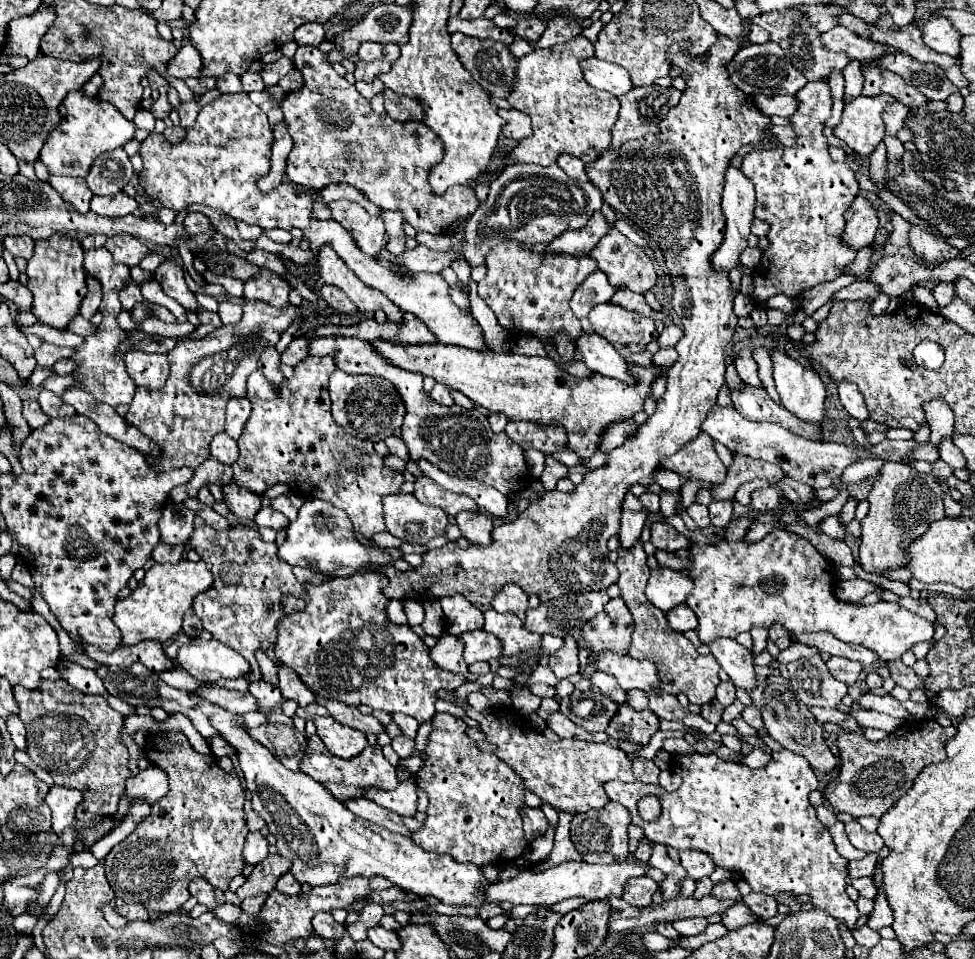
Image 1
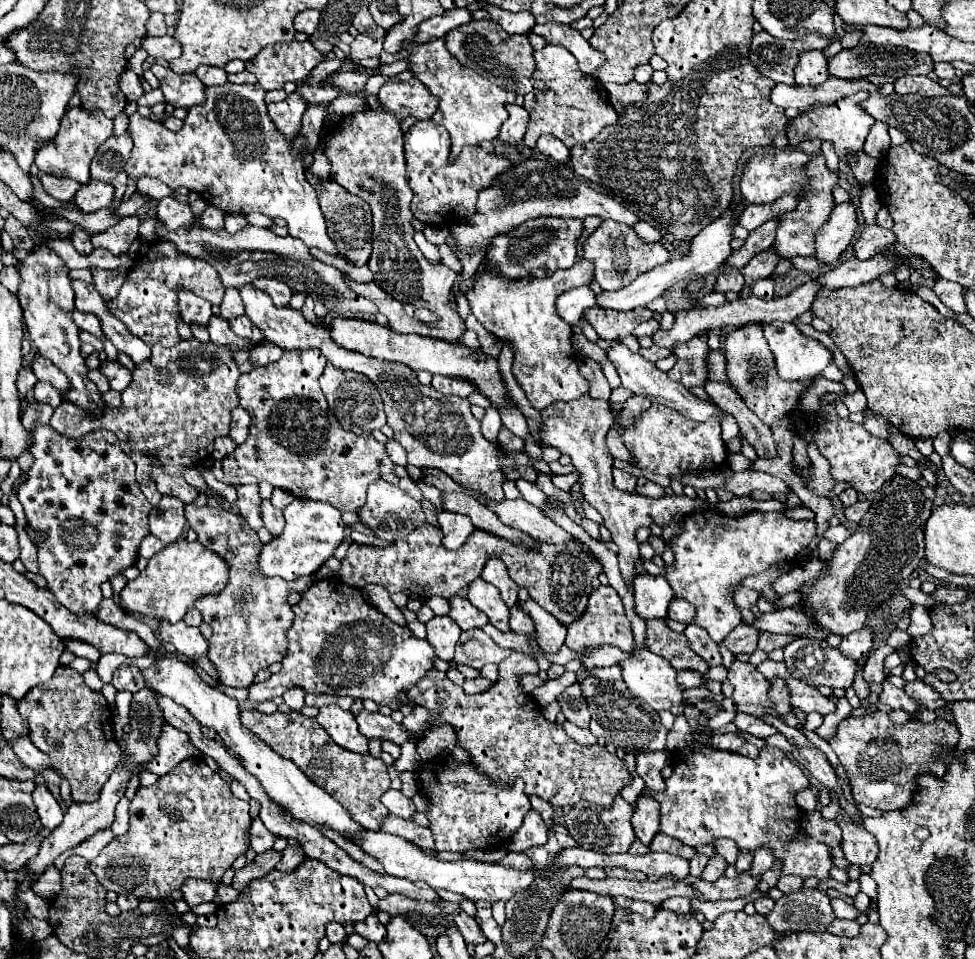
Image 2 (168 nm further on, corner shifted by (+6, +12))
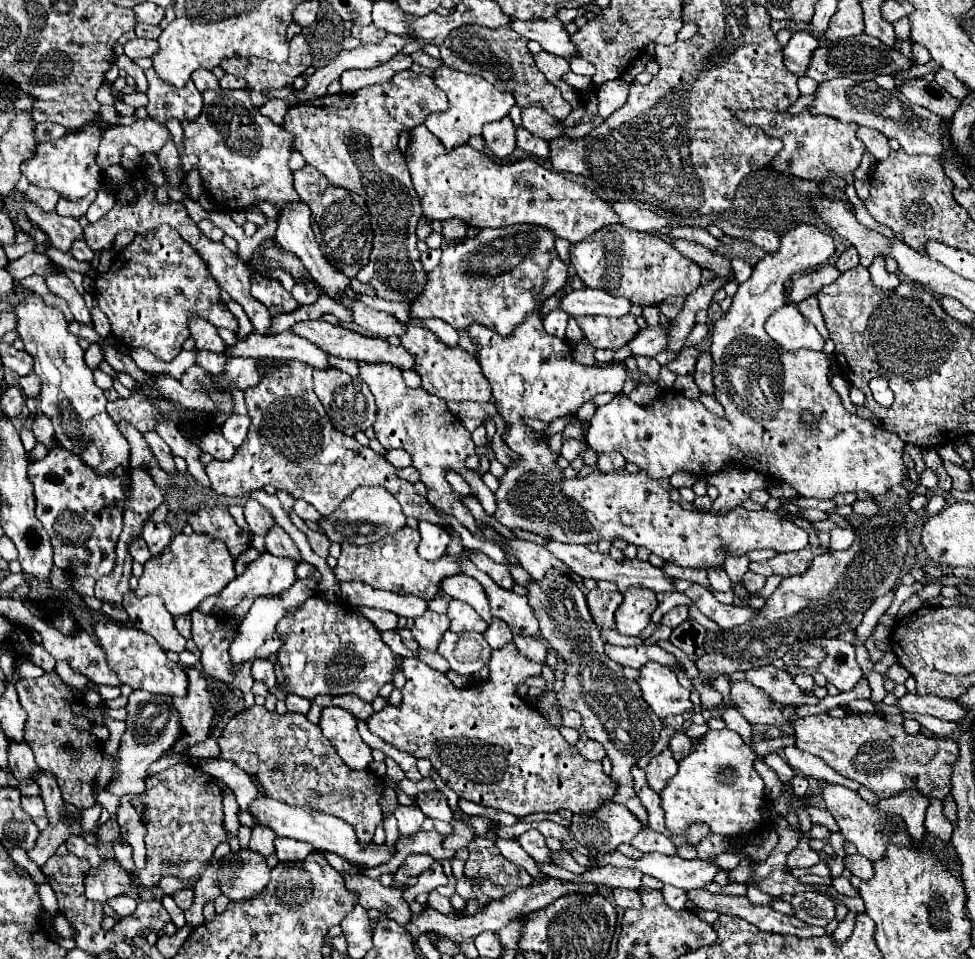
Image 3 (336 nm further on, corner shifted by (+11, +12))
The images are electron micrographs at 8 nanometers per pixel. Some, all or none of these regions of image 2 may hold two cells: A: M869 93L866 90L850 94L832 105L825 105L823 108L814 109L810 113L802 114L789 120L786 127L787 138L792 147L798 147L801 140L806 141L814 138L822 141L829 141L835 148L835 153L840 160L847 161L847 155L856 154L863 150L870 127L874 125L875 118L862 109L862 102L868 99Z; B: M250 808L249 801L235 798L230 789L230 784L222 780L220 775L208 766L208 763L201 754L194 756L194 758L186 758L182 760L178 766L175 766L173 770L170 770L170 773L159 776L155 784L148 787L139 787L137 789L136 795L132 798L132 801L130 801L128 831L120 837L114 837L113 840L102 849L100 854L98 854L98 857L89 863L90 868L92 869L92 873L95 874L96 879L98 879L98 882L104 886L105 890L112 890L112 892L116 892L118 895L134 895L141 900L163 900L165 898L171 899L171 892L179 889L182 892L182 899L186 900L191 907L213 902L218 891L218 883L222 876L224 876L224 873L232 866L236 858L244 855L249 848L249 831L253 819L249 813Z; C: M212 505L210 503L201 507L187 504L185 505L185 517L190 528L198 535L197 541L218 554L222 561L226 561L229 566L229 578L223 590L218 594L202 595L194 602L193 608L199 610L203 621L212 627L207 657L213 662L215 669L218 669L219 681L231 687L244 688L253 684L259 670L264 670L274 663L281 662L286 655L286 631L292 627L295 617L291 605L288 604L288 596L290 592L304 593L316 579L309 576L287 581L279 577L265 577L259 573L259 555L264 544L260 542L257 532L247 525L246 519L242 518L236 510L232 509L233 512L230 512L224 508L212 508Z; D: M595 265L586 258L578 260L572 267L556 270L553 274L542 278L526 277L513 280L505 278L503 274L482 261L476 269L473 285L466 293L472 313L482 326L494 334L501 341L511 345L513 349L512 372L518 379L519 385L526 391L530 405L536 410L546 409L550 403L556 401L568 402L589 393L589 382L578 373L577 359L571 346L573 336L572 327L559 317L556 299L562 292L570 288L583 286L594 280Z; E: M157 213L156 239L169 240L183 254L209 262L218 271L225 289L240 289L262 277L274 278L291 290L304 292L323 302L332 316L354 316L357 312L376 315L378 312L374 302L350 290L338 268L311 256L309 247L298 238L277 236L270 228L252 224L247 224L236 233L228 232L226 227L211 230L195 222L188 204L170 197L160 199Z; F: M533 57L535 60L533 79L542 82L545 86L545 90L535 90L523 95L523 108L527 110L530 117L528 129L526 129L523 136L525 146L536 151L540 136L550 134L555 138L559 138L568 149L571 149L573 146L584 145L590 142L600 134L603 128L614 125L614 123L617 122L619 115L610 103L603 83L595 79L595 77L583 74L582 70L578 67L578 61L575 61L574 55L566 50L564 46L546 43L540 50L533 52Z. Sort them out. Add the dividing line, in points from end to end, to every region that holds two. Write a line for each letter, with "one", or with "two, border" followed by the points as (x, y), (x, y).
A: one
B: two, border (217, 883), (207, 879), (188, 877), (179, 889)
C: one
D: one
E: two, border (158, 220), (168, 229), (175, 229), (194, 222)
F: one

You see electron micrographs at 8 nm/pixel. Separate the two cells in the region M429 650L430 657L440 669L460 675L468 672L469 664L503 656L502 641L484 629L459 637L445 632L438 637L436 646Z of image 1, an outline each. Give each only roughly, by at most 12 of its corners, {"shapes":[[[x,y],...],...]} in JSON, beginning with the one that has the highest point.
{"shapes":[[[484,629],[459,637],[468,664],[503,656],[502,641]],[[447,632],[430,648],[440,669],[468,672],[465,645]]]}

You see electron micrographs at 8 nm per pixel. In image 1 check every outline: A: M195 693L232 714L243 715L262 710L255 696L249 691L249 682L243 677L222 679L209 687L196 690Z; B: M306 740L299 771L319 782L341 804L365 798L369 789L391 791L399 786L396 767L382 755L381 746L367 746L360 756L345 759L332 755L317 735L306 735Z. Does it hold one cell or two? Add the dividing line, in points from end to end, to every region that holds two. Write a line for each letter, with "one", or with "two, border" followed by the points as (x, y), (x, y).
A: two, border (216, 685), (243, 693), (249, 691)
B: one

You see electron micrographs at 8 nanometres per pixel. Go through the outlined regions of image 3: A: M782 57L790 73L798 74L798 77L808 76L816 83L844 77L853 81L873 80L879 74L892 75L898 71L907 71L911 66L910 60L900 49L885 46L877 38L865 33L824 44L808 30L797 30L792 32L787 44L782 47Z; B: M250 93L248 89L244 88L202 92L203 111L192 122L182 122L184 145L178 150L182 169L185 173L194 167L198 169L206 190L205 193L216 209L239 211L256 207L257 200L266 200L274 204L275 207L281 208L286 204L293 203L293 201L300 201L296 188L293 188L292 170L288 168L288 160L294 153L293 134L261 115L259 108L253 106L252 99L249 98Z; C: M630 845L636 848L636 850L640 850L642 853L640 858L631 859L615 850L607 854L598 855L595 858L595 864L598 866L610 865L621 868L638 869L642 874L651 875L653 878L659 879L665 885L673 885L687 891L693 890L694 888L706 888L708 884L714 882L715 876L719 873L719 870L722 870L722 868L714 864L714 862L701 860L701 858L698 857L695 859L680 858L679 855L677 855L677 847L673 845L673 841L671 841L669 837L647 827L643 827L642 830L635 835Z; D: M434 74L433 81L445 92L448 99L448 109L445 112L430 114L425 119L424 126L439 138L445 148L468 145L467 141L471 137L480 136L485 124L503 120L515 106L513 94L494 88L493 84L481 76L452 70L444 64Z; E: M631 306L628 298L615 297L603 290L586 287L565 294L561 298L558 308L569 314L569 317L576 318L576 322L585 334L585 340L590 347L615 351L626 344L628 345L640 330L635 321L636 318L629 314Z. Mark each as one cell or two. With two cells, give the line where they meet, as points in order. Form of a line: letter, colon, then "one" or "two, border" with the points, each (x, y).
A: two, border (821, 42), (812, 51), (804, 70), (805, 75)
B: one
C: two, border (642, 853), (656, 851), (661, 854), (676, 855)
D: one
E: two, border (628, 314), (616, 317), (587, 314), (579, 315), (576, 318)

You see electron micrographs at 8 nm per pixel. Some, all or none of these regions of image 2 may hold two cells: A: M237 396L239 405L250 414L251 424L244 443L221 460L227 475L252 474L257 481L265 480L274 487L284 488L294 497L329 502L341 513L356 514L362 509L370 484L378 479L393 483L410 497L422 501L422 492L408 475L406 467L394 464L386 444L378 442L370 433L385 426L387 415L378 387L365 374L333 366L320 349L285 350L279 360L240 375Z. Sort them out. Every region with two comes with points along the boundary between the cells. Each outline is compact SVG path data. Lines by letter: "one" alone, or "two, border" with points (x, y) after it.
A: two, border (327, 362), (318, 382), (328, 409), (345, 429), (356, 434), (369, 432)

